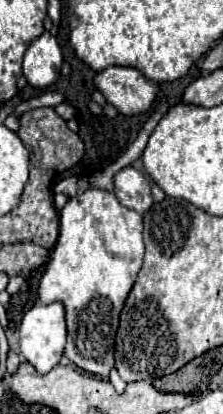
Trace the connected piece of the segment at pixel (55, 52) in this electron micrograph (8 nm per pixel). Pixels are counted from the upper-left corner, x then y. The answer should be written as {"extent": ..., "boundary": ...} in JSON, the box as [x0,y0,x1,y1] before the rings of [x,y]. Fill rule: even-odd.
{"extent":[23,31,61,89],"boundary":[[[45,31],[27,47],[23,59],[23,75],[29,85],[43,89],[55,83],[55,79],[59,77],[61,63],[61,47],[55,41],[55,37],[49,31]]]}

